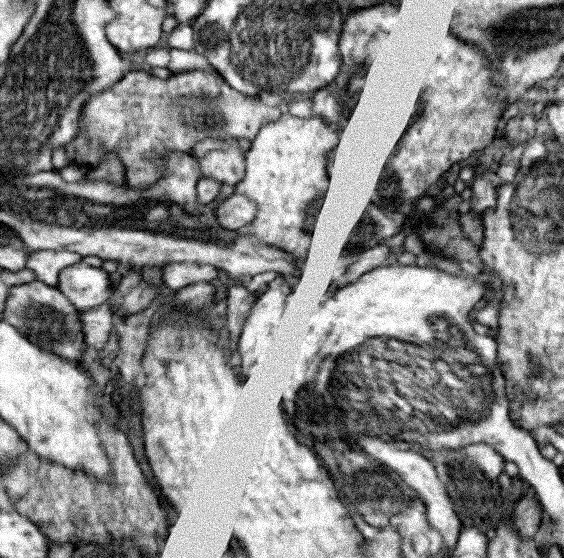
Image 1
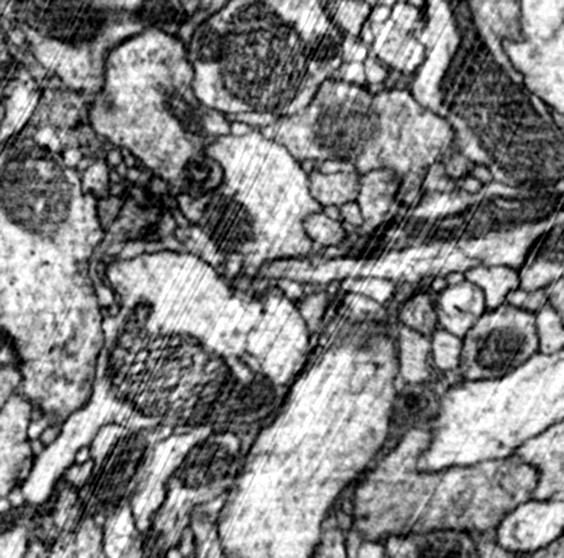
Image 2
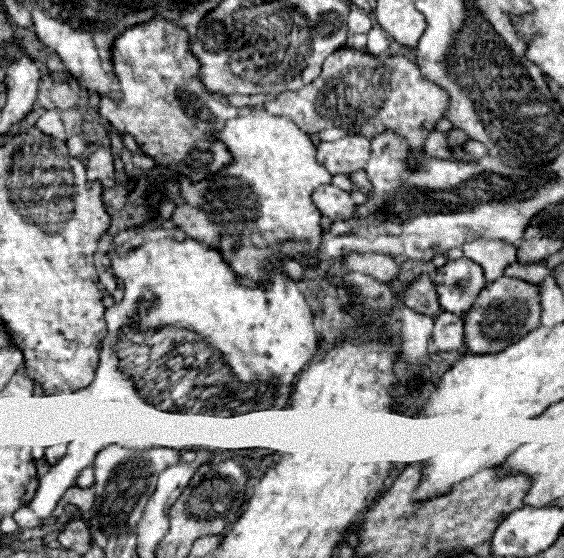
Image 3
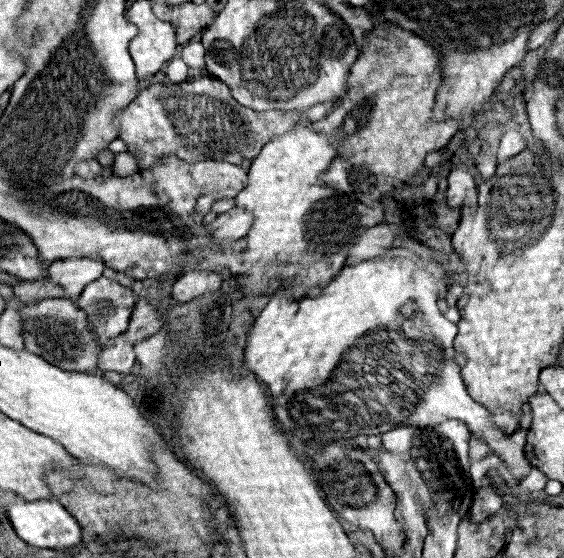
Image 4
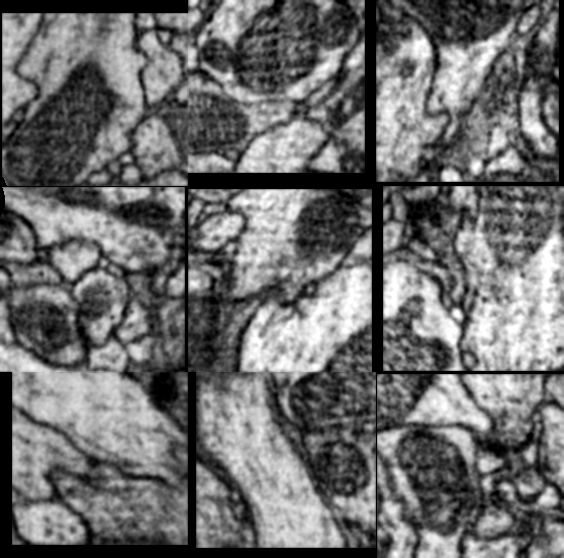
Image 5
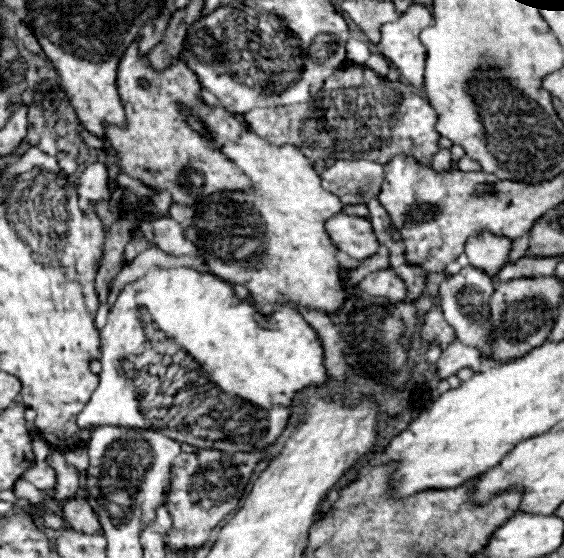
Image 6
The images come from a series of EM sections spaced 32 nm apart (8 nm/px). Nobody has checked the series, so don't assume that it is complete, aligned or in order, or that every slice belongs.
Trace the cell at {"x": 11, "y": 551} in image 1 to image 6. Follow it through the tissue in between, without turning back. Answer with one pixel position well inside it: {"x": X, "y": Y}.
{"x": 526, "y": 537}

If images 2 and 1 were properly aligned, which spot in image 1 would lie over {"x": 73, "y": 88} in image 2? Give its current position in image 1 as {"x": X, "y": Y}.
{"x": 515, "y": 101}

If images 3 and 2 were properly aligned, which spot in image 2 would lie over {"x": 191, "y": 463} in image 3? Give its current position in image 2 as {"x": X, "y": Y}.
{"x": 189, "y": 436}

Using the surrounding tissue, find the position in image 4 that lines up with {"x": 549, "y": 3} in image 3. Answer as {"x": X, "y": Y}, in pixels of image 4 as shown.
{"x": 5, "y": 14}

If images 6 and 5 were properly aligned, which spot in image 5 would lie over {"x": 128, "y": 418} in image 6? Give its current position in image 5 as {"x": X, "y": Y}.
{"x": 424, "y": 413}

